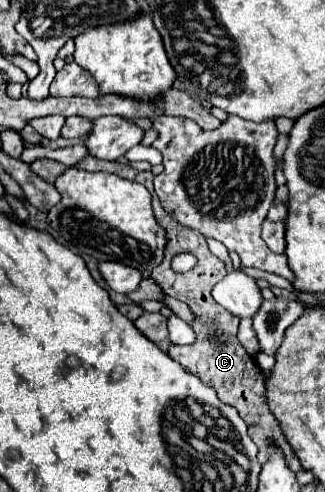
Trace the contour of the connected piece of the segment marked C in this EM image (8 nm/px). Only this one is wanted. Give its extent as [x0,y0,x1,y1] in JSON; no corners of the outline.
[151,196,301,472]

